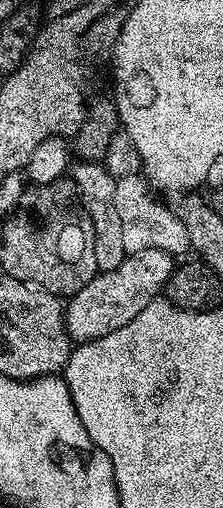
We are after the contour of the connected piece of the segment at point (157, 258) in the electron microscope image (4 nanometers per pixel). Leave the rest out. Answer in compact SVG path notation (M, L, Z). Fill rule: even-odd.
M144 250L135 255L128 255L117 266L117 270L98 271L94 278L85 282L81 290L70 296L65 304L67 332L72 341L86 342L105 338L105 334L113 334L113 330L121 330L128 322L133 322L149 302L160 299L166 289L167 280L177 267L174 255L165 250Z

